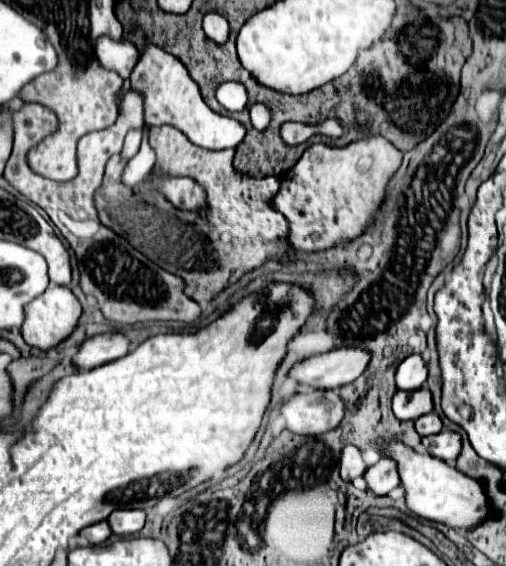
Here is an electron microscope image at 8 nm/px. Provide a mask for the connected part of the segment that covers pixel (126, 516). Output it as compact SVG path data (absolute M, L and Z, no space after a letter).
M115 510L107 518L111 530L119 536L131 536L137 534L145 524L145 512L143 510Z

